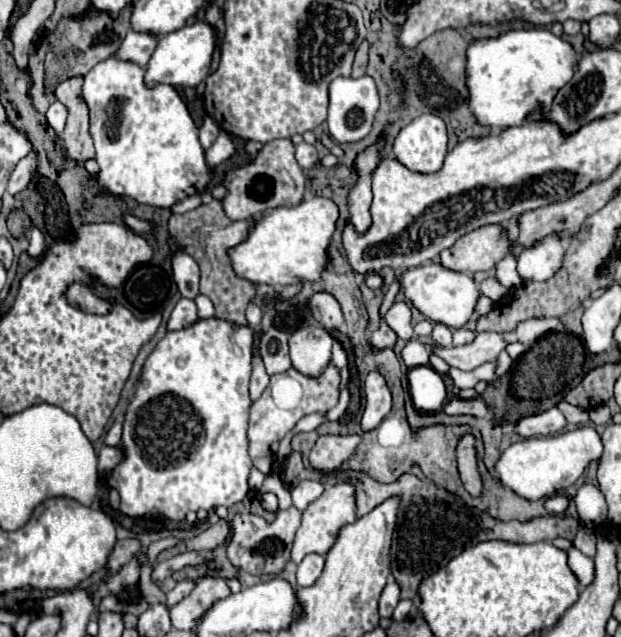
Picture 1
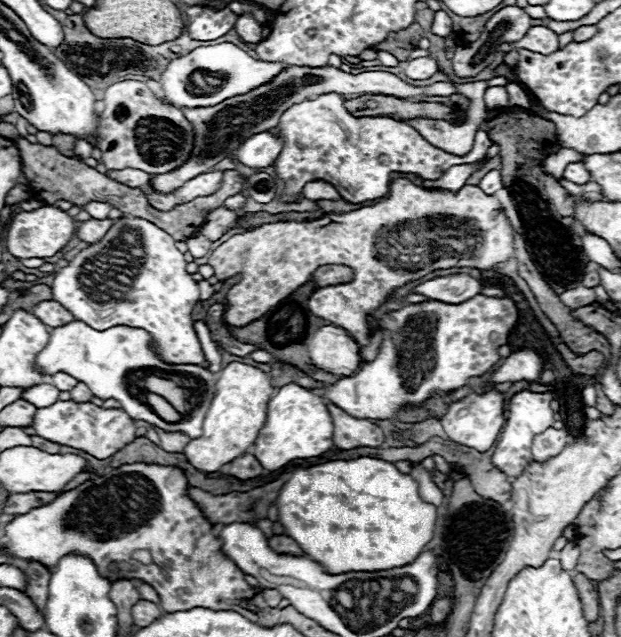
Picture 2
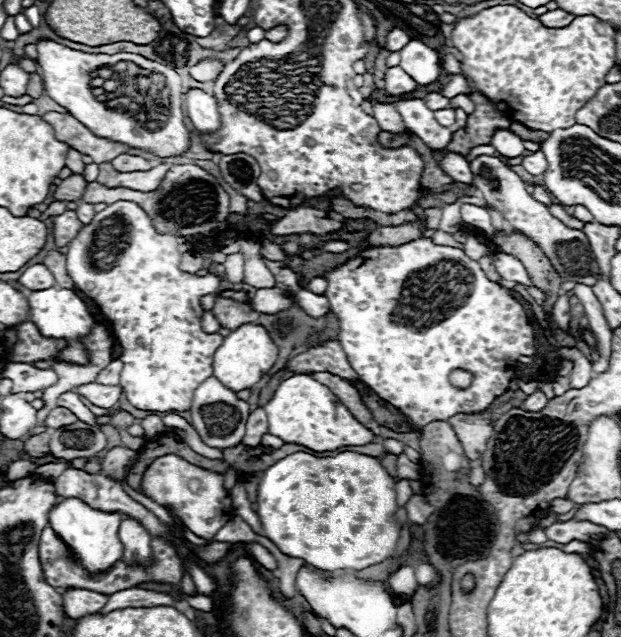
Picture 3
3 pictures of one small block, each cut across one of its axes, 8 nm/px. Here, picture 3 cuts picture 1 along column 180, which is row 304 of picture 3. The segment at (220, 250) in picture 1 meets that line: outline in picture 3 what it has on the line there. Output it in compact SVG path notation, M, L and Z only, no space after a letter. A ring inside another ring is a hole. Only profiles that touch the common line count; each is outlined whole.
M222 296L216 298L212 314L220 322L220 326L224 326L228 330L234 330L242 324L254 322L260 316L248 302L238 302L238 300L232 300L232 298L222 298Z

